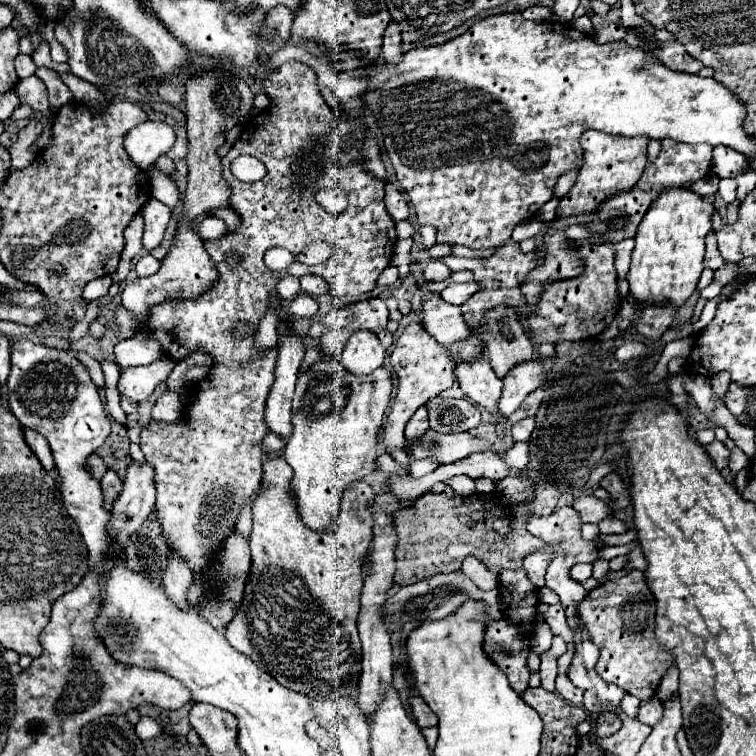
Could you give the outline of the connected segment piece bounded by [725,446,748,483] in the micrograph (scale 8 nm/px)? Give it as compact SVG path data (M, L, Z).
M737 446L730 451L730 461L728 464L731 473L725 477L727 483L733 483L735 475L739 472L739 469L746 468L748 466L748 457Z

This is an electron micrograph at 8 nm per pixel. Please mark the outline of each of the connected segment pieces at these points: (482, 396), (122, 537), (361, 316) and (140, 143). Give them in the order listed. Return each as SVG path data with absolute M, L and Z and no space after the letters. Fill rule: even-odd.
M485 353L475 355L473 361L465 361L465 359L457 361L455 377L459 381L463 395L469 401L485 407L493 415L493 423L501 423L505 419L497 407L497 401L499 401L501 389L503 389L503 381L491 369Z
M129 463L123 479L123 493L113 505L109 533L115 537L117 547L123 549L125 541L143 525L149 513L155 509L155 483L153 471L147 463Z
M369 299L349 305L345 309L335 309L327 313L321 323L327 331L321 335L321 351L339 361L339 353L343 353L343 345L351 333L359 329L367 329L371 333L379 333L389 323L389 309L383 299Z
M145 121L125 135L125 151L131 161L147 169L159 155L167 153L175 143L175 133L165 121Z

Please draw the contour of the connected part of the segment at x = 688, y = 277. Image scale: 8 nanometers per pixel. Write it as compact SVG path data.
M667 189L645 213L637 235L627 273L629 291L641 307L673 305L681 307L697 289L703 271L705 235L711 231L715 207L691 189Z

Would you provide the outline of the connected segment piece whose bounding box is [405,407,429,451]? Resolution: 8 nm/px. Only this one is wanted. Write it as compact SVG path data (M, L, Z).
M419 407L417 413L411 417L411 421L405 427L405 449L409 451L411 445L415 441L419 441L425 431L429 429L429 421L427 421L427 407Z

